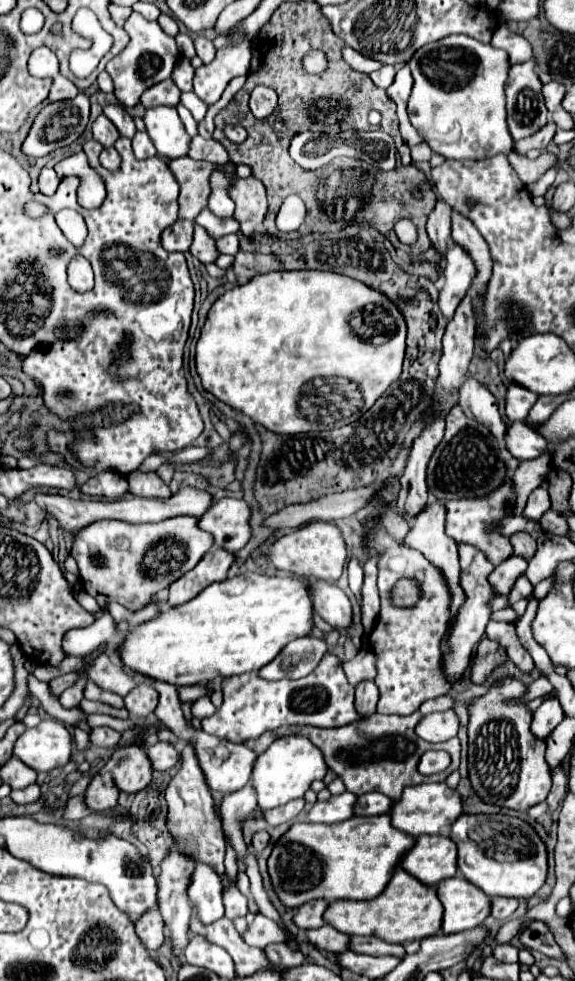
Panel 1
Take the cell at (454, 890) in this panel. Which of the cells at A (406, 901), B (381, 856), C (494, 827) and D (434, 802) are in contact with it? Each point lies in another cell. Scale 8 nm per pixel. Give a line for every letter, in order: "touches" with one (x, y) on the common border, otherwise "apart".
A: touches (442, 907)
B: apart
C: touches (473, 884)
D: apart

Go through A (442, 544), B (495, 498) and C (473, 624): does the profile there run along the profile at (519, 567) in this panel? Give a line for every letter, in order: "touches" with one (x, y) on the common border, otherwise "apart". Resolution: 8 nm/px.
A: apart
B: touches (503, 561)
C: touches (490, 582)

